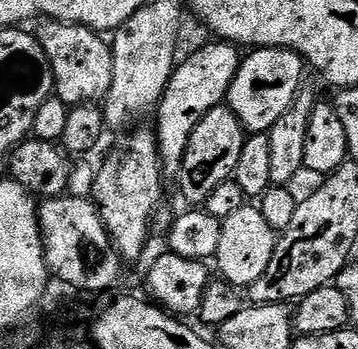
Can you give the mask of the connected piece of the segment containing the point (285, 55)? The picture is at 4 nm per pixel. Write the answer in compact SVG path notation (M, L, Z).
M255 49L248 53L251 54L248 57L246 54L239 62L239 70L227 92L226 104L230 105L248 134L268 134L304 88L305 62L292 49Z

